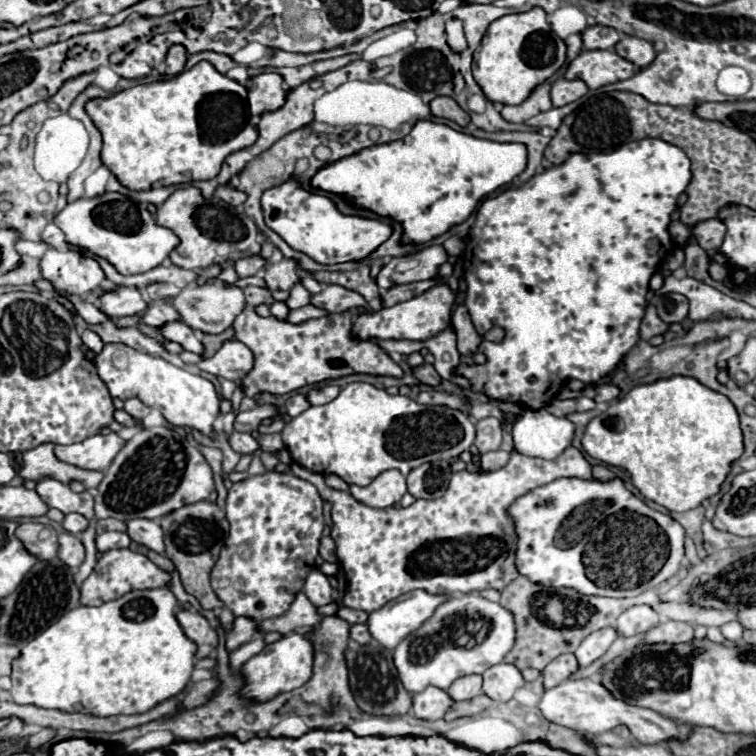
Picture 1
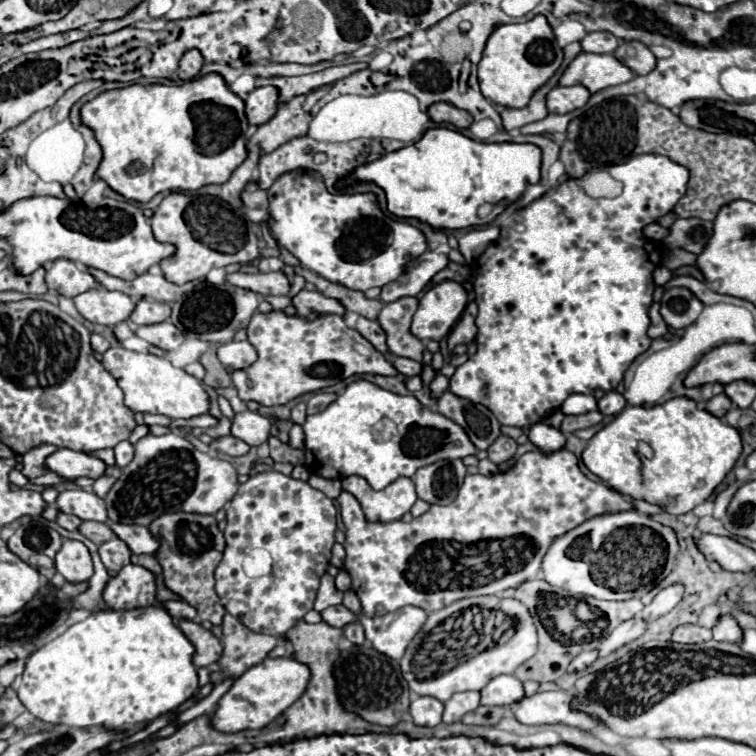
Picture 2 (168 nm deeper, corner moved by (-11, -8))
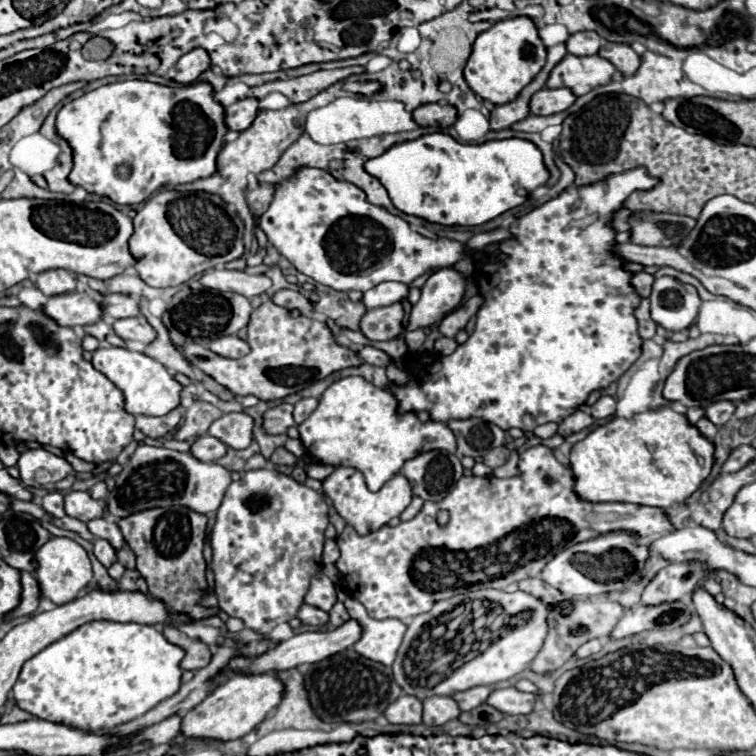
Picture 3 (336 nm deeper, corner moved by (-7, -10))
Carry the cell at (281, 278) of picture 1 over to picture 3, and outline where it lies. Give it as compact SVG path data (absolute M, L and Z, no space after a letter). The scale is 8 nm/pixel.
M210 269L200 277L202 285L216 291L232 291L244 297L262 295L272 287L272 281L266 275L248 275L244 271L228 269Z

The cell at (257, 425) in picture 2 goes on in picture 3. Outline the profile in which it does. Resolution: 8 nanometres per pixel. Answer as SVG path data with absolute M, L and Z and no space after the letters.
M226 413L210 425L208 433L224 441L232 449L246 449L252 443L252 429L254 429L254 419L250 415Z

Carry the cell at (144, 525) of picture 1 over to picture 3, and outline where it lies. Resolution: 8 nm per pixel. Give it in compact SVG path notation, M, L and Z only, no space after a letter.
M104 517L102 519L92 519L92 521L88 521L88 529L92 531L94 537L106 539L118 551L122 547L126 547L126 539L124 539L116 521L110 521L110 519L104 519Z

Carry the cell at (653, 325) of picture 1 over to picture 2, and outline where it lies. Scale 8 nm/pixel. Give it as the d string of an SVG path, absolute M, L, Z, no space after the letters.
M654 303L652 309L650 309L650 313L648 313L648 315L650 315L650 329L648 329L648 337L650 337L650 339L658 339L658 337L666 335L666 331L668 331L668 325L666 325L664 319L660 317L658 309L660 309L660 305Z

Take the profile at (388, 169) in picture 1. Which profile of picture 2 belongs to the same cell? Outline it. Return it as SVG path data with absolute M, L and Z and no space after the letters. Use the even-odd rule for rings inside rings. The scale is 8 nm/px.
M436 127L428 129L424 137L408 147L386 153L372 163L360 165L348 179L338 181L338 187L348 185L350 181L372 181L386 191L388 211L396 217L414 217L434 229L462 229L474 225L486 225L496 215L500 215L510 203L514 203L528 187L528 183L540 181L540 149L532 143L482 143L470 137L464 137L460 131ZM482 203L490 203L492 211L488 217L480 219L476 215Z

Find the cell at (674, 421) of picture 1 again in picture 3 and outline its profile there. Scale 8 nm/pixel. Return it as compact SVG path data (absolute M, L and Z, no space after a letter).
M660 407L632 419L614 417L572 447L570 463L576 491L592 501L624 501L666 509L684 503L702 487L714 467L714 441L704 437L686 415Z

